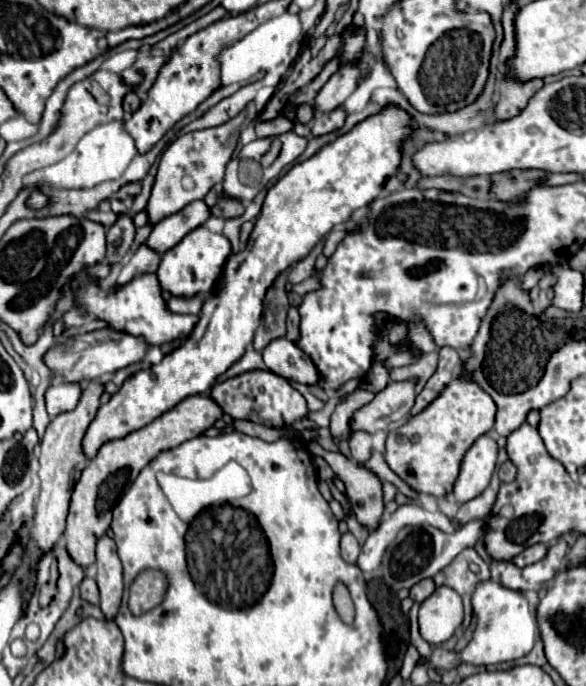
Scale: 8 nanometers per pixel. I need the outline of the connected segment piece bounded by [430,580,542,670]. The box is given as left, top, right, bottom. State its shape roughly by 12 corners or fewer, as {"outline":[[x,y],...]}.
{"outline":[[476,584],[464,650],[434,648],[436,670],[524,658],[542,639],[533,591]]}

